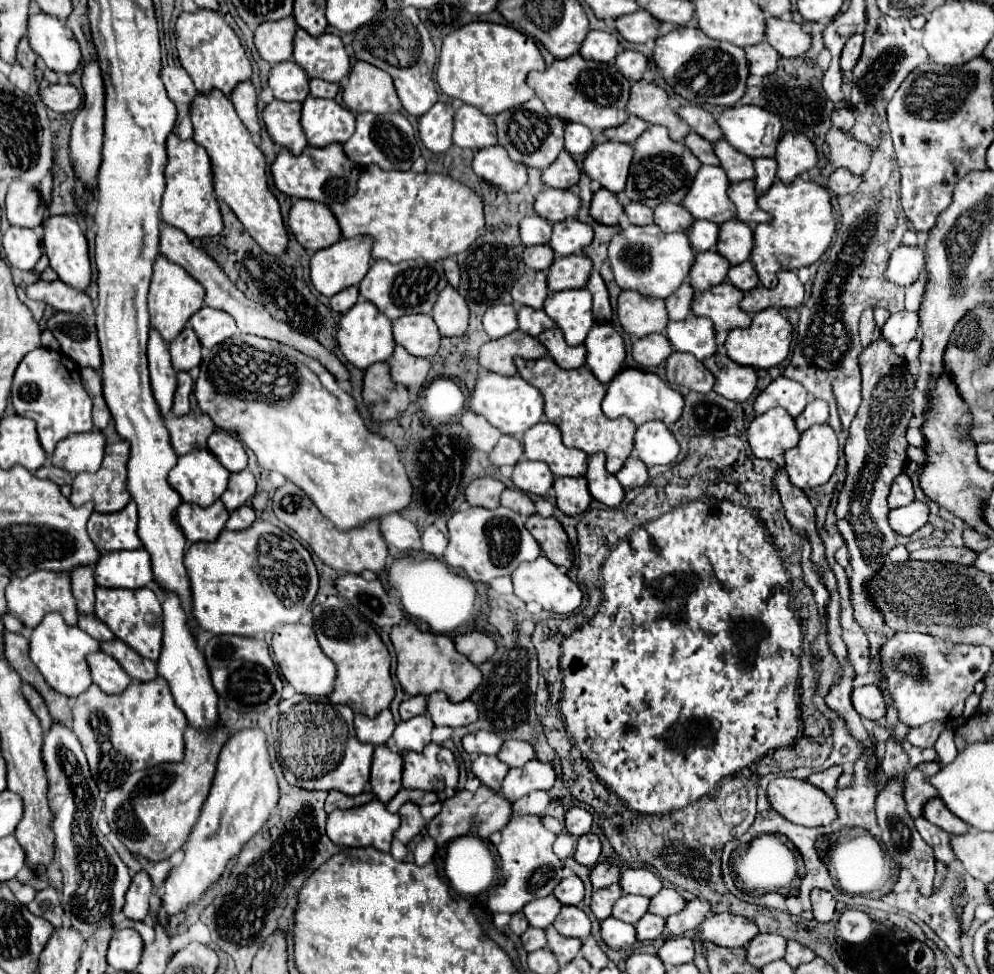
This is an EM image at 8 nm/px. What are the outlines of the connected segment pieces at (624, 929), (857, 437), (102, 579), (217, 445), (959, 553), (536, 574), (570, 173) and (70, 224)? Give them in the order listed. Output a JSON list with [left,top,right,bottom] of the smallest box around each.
[[601,917,635,949],[837,339,931,651],[95,549,153,589],[207,429,247,473],[909,547,975,565],[511,555,581,615],[541,151,579,189],[43,215,91,291]]

